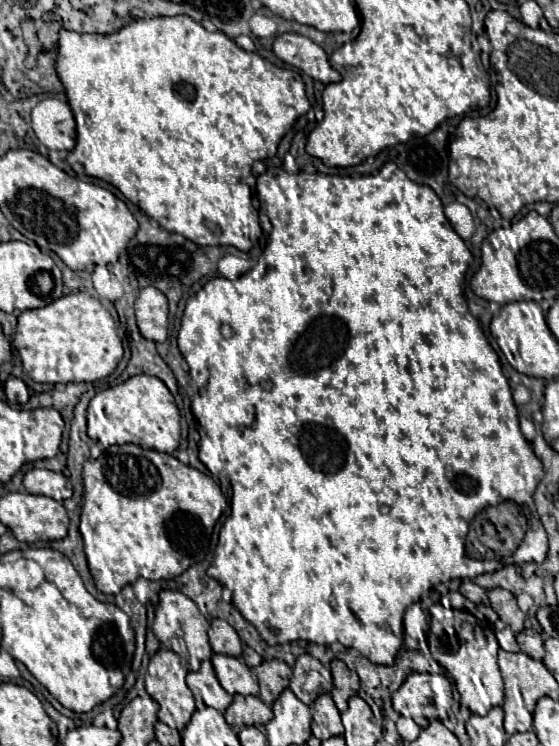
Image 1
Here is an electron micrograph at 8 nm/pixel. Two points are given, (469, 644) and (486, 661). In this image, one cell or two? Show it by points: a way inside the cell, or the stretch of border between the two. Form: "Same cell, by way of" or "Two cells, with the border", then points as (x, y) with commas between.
Same cell, by way of (473, 659)

